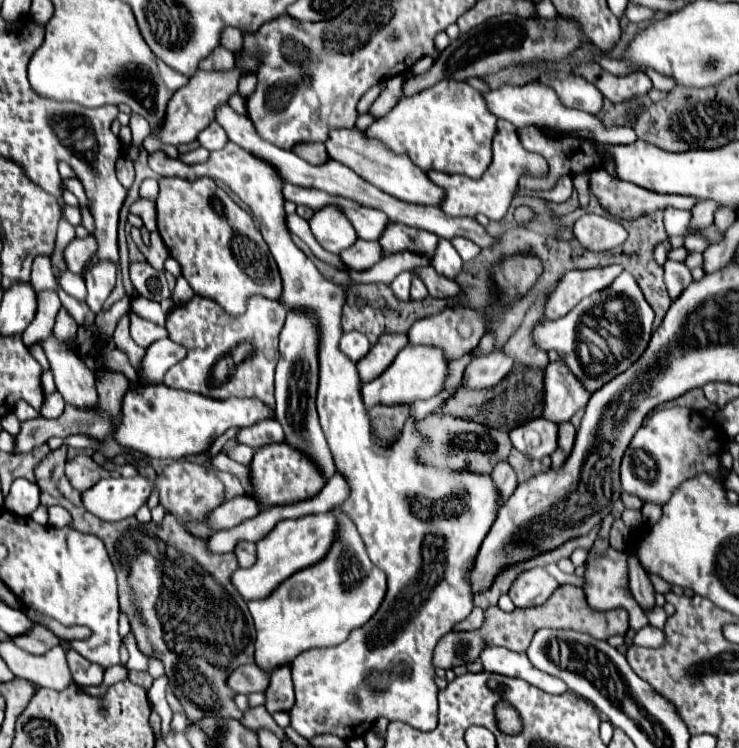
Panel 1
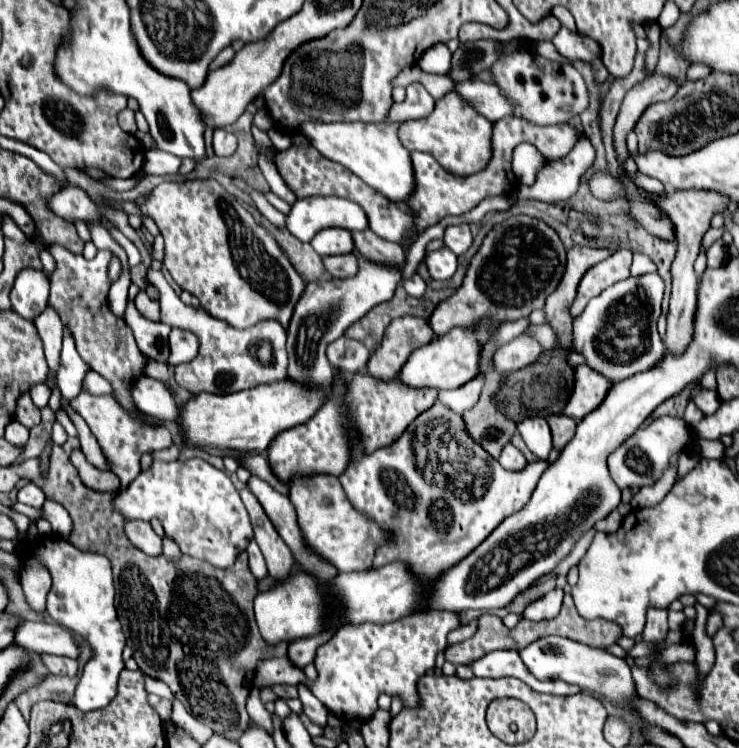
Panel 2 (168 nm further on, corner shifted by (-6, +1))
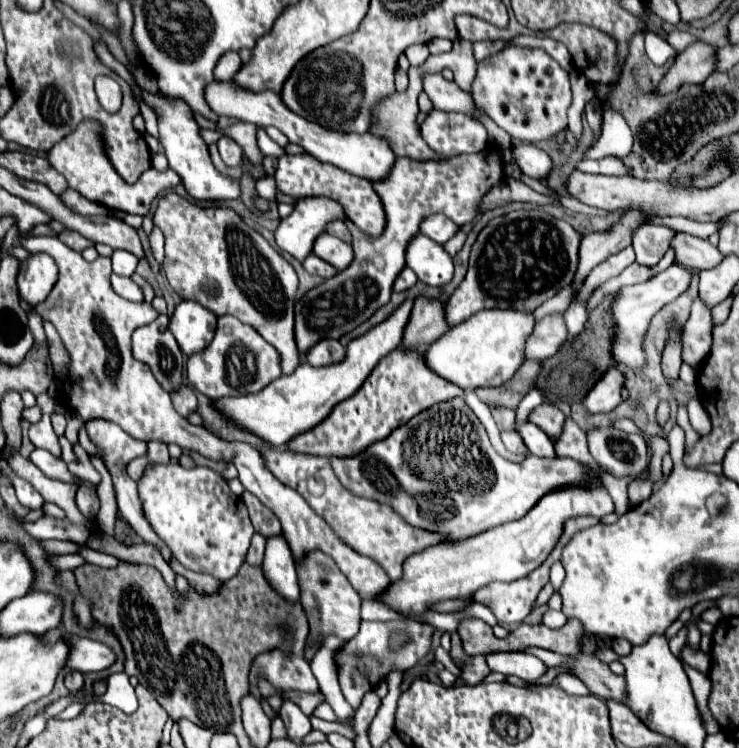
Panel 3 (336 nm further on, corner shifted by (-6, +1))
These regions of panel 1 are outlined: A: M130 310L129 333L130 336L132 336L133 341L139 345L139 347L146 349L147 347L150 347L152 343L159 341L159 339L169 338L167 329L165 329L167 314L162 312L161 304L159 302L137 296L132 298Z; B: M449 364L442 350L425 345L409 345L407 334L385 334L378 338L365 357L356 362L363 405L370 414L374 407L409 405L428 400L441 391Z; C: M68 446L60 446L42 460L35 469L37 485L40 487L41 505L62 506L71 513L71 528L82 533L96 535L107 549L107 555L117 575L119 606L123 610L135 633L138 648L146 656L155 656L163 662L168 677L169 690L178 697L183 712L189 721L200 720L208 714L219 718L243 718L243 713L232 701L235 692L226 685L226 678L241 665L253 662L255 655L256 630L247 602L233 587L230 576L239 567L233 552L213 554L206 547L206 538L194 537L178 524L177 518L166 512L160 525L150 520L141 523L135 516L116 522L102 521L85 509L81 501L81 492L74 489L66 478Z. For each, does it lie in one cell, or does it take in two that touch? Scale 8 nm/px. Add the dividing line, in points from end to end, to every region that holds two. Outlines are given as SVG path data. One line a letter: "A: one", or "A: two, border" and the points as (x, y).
A: two, border (131, 312), (135, 312), (164, 326)
B: two, border (408, 344), (395, 355), (380, 374), (368, 381), (361, 382)
C: one

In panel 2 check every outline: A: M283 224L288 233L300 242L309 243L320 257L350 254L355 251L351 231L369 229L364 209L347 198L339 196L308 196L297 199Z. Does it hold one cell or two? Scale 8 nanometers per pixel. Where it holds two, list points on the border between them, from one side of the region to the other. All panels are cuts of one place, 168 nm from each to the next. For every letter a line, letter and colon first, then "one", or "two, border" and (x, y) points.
A: two, border (350, 231), (344, 227), (324, 227), (309, 242)

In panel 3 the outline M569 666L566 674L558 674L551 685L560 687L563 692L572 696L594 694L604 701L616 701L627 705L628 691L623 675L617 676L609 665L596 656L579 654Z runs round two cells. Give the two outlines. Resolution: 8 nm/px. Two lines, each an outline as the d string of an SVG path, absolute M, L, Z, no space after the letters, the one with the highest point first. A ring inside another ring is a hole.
M579 654L569 666L569 671L587 684L591 694L604 699L627 705L628 691L623 675L617 676L609 665L596 656Z
M571 672L558 674L558 676L552 680L551 685L560 687L563 692L572 696L584 696L591 693L587 684L584 684L582 679L577 678L574 674L571 674Z

